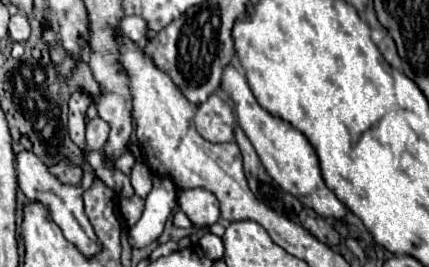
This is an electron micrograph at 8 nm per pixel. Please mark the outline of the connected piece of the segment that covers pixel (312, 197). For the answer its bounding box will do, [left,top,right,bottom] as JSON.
[220,66,348,220]

